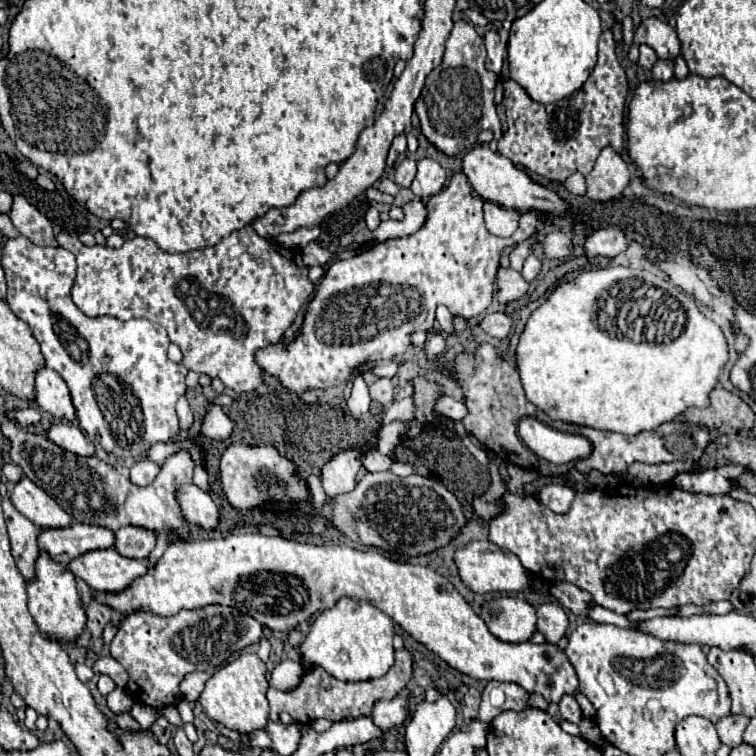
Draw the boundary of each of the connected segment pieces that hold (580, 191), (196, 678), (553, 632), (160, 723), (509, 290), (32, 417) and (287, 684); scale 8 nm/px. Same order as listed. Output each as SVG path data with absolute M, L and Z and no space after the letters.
M574 173L564 181L564 187L574 193L574 195L584 195L586 193L586 183L584 183L584 175L582 173Z
M192 671L188 673L182 683L180 683L180 693L186 701L196 701L204 689L204 683L206 679L210 677L210 673L204 673L204 671Z
M552 603L540 605L536 609L536 615L538 615L538 631L544 633L548 643L558 643L566 635L570 621L562 605L552 605Z
M158 717L148 731L152 731L160 743L170 741L170 737L172 737L172 733L170 733L170 723L166 721L166 717Z
M498 269L498 277L496 277L496 297L498 303L506 305L510 301L522 299L524 295L528 295L530 283L522 277L522 273L514 271L514 269Z
M18 409L18 411L12 411L8 413L10 419L14 419L16 423L20 423L22 427L28 427L28 425L36 425L42 417L40 417L40 411L36 409Z
M282 661L272 673L270 673L270 687L278 691L292 691L298 687L298 683L304 677L304 669L298 661Z

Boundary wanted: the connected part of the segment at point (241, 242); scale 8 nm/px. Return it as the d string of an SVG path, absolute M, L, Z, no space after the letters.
M250 225L234 231L216 247L178 255L162 251L152 239L146 237L126 239L120 249L112 249L102 245L86 247L78 237L60 233L58 245L76 255L78 277L72 287L72 301L84 315L112 315L122 321L144 317L160 323L168 331L170 341L180 347L184 355L182 365L186 369L218 377L236 393L254 391L262 383L264 371L256 363L256 351L282 341L300 307L314 291L314 283L308 279L308 267L304 265L302 255L298 253L296 261L292 251L266 241Z

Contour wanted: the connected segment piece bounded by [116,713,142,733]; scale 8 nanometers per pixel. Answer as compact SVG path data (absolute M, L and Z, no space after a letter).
M128 713L118 715L116 721L118 721L118 725L120 725L122 729L126 729L126 731L132 731L132 733L140 733L140 731L142 731L142 727L140 727L138 723L134 723L134 719L130 719Z

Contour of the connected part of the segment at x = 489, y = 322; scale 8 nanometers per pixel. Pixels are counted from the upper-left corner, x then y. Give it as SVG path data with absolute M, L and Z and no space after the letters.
M492 313L486 315L480 323L480 327L490 335L490 337L498 337L498 339L506 339L512 333L512 319L504 313Z

